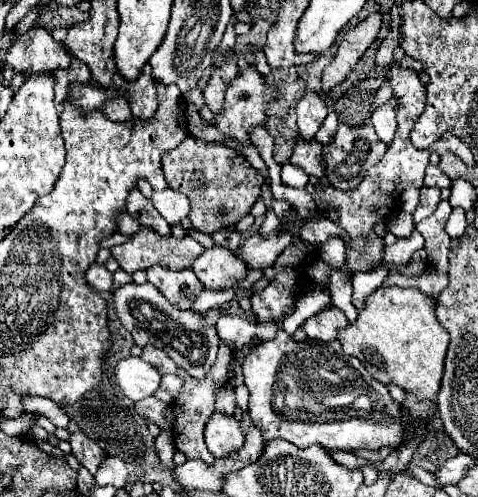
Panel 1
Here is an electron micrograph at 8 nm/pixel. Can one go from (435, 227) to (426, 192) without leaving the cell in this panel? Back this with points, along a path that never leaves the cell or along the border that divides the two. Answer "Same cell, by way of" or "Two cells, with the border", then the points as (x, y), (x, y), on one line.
Two cells, with the border (416, 224), (434, 214), (440, 200), (442, 200)

